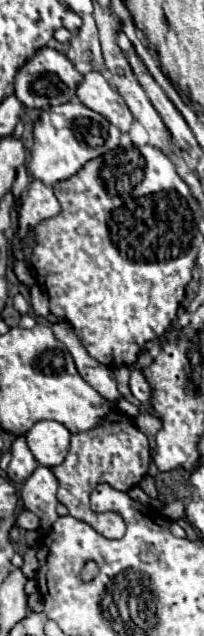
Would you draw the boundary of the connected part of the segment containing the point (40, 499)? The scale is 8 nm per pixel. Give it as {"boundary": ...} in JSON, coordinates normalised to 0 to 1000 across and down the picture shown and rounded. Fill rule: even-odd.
{"boundary":[[[186,731],[186,737],[118,756],[118,766],[98,772],[127,800],[147,800],[167,810],[186,810],[196,832],[216,838],[284,816],[275,769],[284,769],[284,753],[265,750],[255,737]]]}

